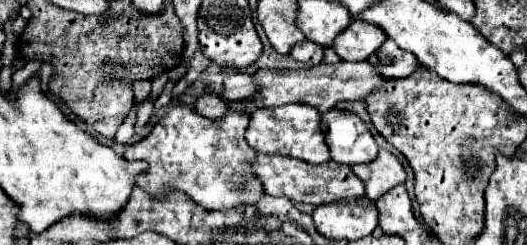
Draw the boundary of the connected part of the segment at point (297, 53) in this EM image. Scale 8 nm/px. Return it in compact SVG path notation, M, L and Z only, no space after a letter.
M300 41L296 43L292 49L290 49L290 55L296 59L296 61L302 61L302 63L308 63L308 65L318 65L324 57L324 47L316 45L314 41Z

